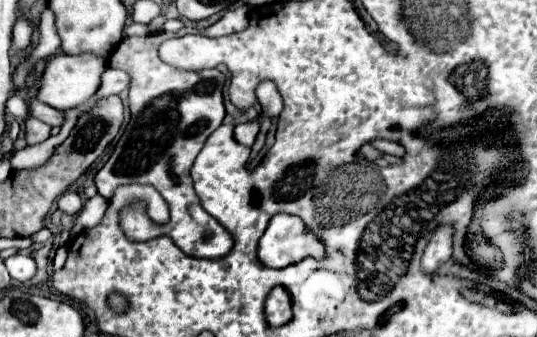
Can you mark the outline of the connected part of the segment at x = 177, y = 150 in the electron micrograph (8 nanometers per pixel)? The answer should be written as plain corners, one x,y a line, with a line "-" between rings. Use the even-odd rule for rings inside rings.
168,32
148,34
144,38
128,36
112,52
110,68
126,70
132,78
128,96
132,120
118,140
112,158
96,174
94,184
98,194
108,200
122,184
138,182
154,186
170,206
170,222
160,226
160,234
168,234
188,256
222,258
232,250
234,238
214,216
204,212
194,192
190,168
204,140
222,124
224,98
220,90
226,76
220,70
186,72
162,62
158,48
170,36

